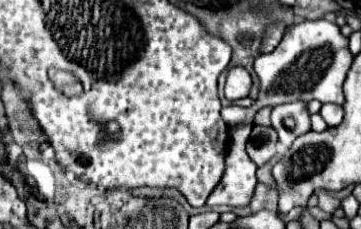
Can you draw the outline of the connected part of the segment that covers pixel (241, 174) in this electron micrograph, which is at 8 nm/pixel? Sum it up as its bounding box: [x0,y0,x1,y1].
[221,125,257,207]

